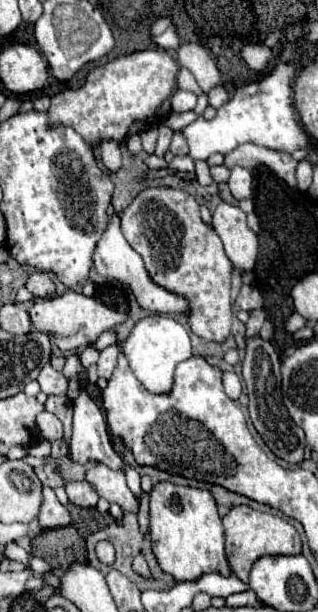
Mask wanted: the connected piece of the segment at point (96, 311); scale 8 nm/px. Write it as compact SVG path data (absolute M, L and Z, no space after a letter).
M69 290L69 292L65 292L63 296L57 296L57 298L35 300L35 304L29 310L29 314L31 314L33 326L39 332L53 334L53 342L57 344L57 348L61 352L89 346L89 344L93 344L99 338L101 332L111 330L117 324L121 324L121 322L127 320L127 314L121 314L121 312L105 306L103 302L99 302L95 298L89 298L89 296L73 292L73 290Z

